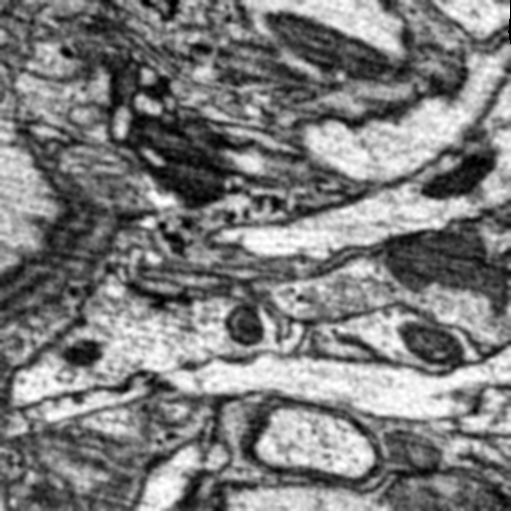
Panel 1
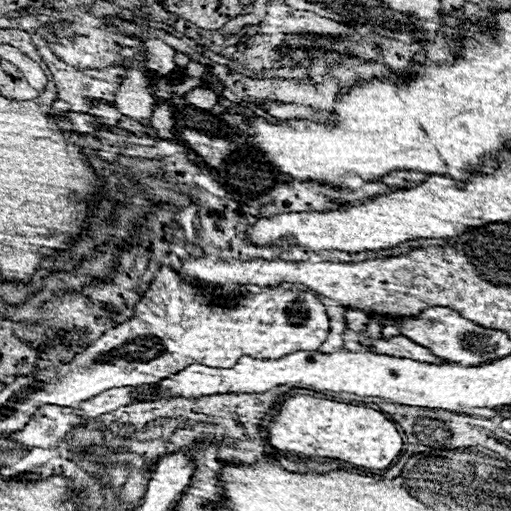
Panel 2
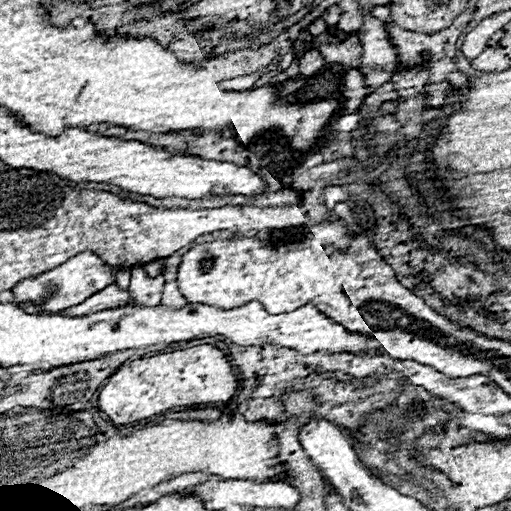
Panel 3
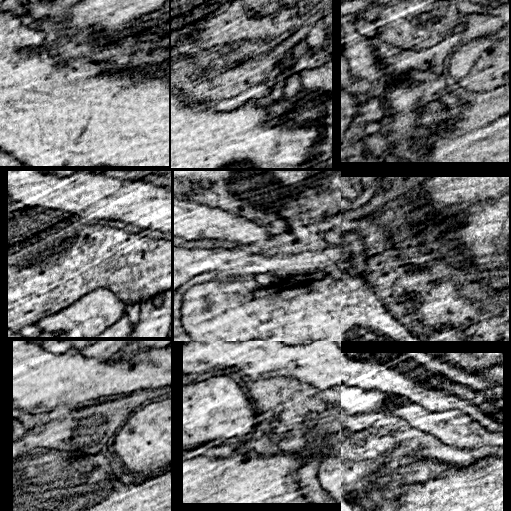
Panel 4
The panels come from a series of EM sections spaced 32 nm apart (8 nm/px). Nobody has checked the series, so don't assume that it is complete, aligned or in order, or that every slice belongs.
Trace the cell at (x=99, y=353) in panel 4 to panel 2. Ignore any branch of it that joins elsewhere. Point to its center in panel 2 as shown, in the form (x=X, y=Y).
(x=401, y=348)

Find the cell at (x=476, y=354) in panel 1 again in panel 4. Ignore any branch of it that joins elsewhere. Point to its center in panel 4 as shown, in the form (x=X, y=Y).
(x=88, y=316)

